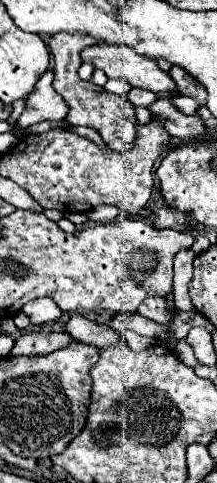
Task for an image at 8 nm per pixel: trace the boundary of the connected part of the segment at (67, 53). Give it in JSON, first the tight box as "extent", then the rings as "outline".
{"extent":[48,34,136,152],"outline":[[[52,34],[50,36],[50,42],[48,42],[48,48],[56,60],[56,66],[54,66],[54,90],[66,100],[66,104],[70,106],[68,114],[66,114],[66,120],[74,126],[90,126],[94,130],[98,130],[104,138],[104,142],[108,144],[108,148],[116,150],[116,152],[130,152],[132,146],[134,146],[134,140],[136,140],[136,112],[134,112],[134,106],[130,104],[128,98],[122,98],[122,96],[116,96],[116,94],[110,94],[104,90],[94,86],[92,82],[86,82],[86,80],[80,80],[76,70],[78,66],[82,64],[80,60],[80,52],[92,44],[96,44],[98,40],[90,38],[88,34]]]}

